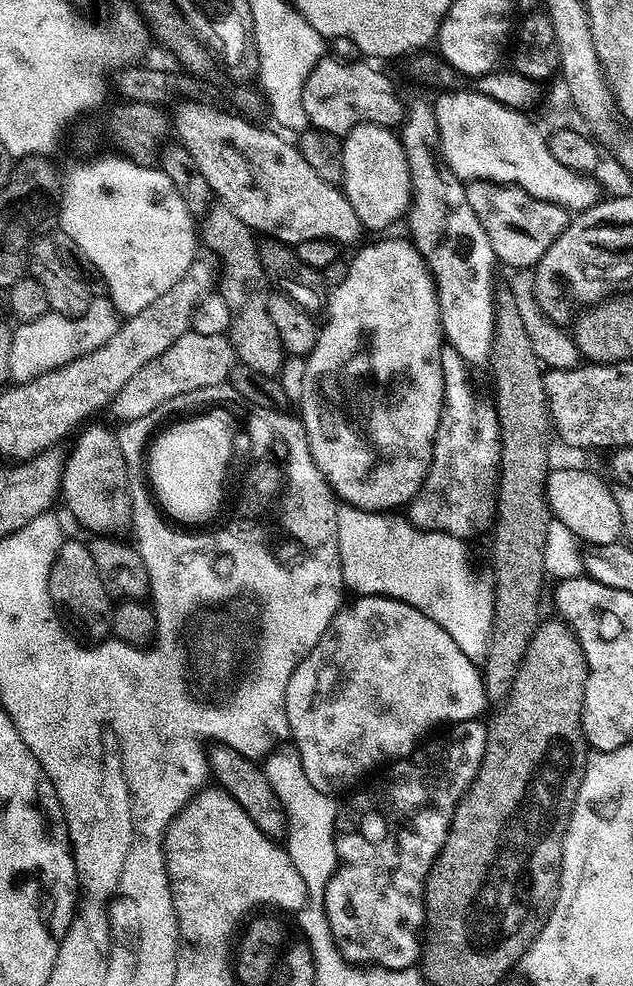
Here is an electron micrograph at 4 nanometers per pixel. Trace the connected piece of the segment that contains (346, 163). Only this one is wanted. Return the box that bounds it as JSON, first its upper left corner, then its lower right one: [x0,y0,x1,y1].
[340,123,411,230]

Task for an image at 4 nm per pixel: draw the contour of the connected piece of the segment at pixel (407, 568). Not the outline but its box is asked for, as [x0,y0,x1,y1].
[336,503,490,661]

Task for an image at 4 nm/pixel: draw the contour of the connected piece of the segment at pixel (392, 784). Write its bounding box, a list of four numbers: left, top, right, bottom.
[324,719,488,968]

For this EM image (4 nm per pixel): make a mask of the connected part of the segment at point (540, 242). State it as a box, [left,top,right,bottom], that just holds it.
[464,180,570,269]

